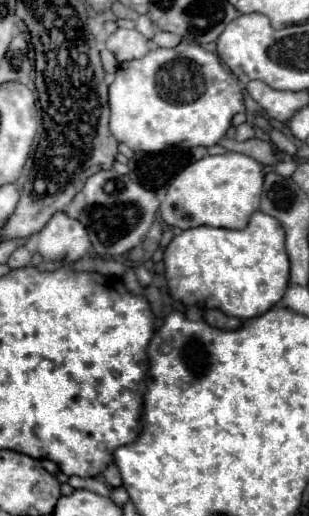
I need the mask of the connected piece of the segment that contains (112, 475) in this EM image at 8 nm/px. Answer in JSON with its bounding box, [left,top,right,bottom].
[103,464,121,488]

